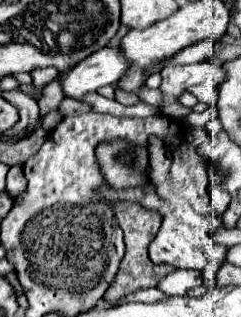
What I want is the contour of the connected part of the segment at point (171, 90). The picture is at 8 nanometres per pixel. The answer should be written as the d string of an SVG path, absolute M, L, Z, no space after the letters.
M218 60L198 62L198 64L184 64L184 66L168 66L162 74L162 90L164 103L160 112L169 118L186 117L191 109L178 102L180 94L194 84L200 84L208 78L214 78L216 86L224 80L222 64Z

